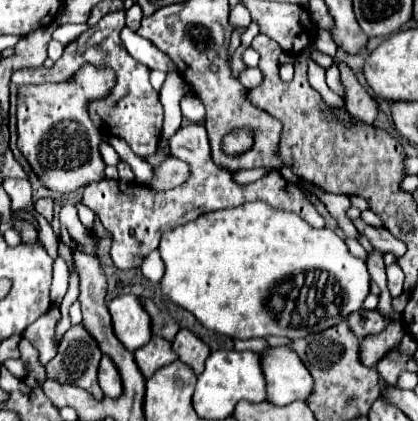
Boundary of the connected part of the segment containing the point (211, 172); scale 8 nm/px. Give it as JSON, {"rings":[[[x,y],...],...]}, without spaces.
{"rings":[[[203,123],[183,125],[169,139],[169,145],[171,145],[171,153],[189,165],[189,183],[185,181],[179,187],[173,187],[173,189],[163,191],[163,193],[151,193],[149,189],[145,189],[141,185],[101,179],[101,181],[89,183],[83,191],[81,203],[85,207],[89,207],[101,219],[103,227],[111,233],[111,241],[113,241],[111,243],[111,259],[113,259],[117,269],[121,269],[121,271],[139,269],[143,259],[151,251],[157,249],[161,235],[165,231],[193,221],[202,213],[239,207],[247,201],[267,201],[273,207],[301,213],[301,217],[317,229],[323,227],[323,217],[317,213],[315,205],[293,183],[291,183],[291,193],[289,193],[289,183],[279,175],[279,171],[271,171],[251,185],[241,187],[241,185],[233,183],[231,173],[217,167],[211,161],[209,139],[207,139],[207,131],[205,131]]]}

